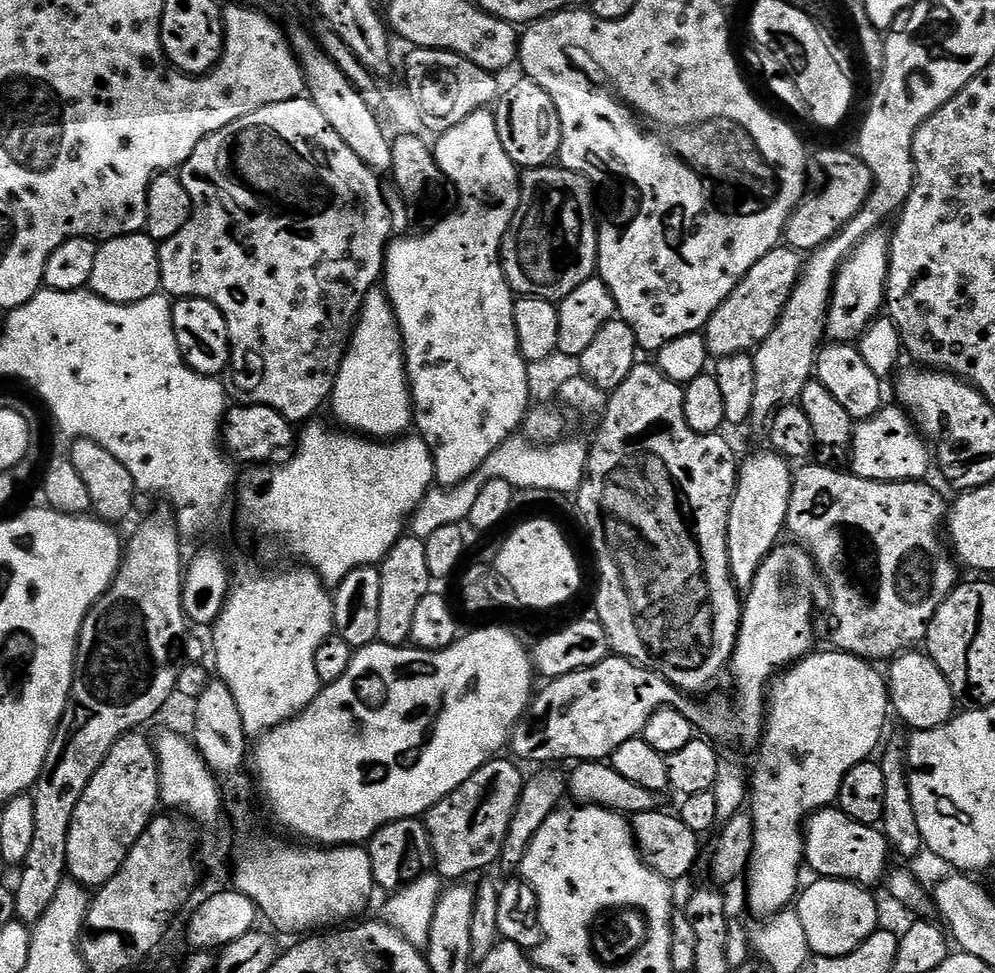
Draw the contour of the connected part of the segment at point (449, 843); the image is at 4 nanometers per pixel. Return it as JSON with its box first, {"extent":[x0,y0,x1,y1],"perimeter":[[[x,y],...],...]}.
{"extent":[422,759,526,882],"perimeter":[[[500,759],[486,761],[479,770],[470,774],[470,778],[466,778],[466,782],[462,782],[462,786],[458,786],[458,790],[442,797],[423,817],[422,823],[428,831],[432,847],[434,872],[444,882],[463,881],[471,872],[480,872],[500,859],[506,842],[506,830],[510,830],[510,818],[514,818],[526,779],[525,773],[520,773],[519,763]]]}

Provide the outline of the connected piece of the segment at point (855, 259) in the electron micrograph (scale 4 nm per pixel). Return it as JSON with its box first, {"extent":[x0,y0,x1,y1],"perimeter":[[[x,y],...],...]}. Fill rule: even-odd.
{"extent":[826,231,890,344],"perimeter":[[[887,231],[871,232],[840,265],[828,301],[826,336],[829,341],[838,344],[859,341],[869,324],[881,315],[886,304],[889,247],[890,236]]]}

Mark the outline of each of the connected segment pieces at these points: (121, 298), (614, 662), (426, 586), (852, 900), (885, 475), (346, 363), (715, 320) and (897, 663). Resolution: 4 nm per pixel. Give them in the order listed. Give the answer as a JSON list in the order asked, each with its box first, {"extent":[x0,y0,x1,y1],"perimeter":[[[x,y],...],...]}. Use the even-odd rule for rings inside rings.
[{"extent":[88,231,161,304],"perimeter":[[[143,231],[105,239],[96,249],[94,274],[90,274],[88,288],[106,302],[115,304],[133,304],[157,295],[161,291],[158,244]]]},{"extent":[511,543,822,766],"perimeter":[[[781,543],[773,548],[770,555],[758,566],[752,586],[747,589],[745,595],[748,597],[743,597],[742,600],[740,629],[730,661],[730,672],[736,675],[732,680],[733,686],[736,687],[732,700],[716,700],[709,708],[691,704],[688,701],[691,699],[686,698],[685,693],[657,672],[651,672],[641,664],[633,664],[630,660],[623,660],[621,656],[612,654],[607,660],[595,664],[593,668],[583,668],[581,672],[571,672],[549,679],[545,683],[548,685],[541,692],[540,689],[536,692],[531,705],[520,715],[519,722],[512,728],[511,755],[517,761],[529,760],[530,763],[536,764],[532,766],[548,766],[553,762],[560,762],[556,760],[604,762],[611,758],[618,746],[622,746],[622,742],[637,739],[643,733],[646,722],[658,709],[667,707],[679,708],[691,724],[699,731],[700,728],[704,731],[701,733],[705,737],[721,745],[737,744],[740,748],[755,749],[764,734],[766,697],[774,677],[813,651],[812,611],[816,608],[816,595],[819,592],[822,592],[822,581],[811,556],[795,543]]]},{"extent":[378,534,434,648],"perimeter":[[[411,534],[401,536],[400,541],[384,555],[378,567],[382,578],[378,606],[378,641],[398,648],[411,641],[410,626],[414,624],[414,610],[418,610],[418,602],[422,602],[422,598],[428,595],[434,584],[430,566],[426,566],[424,541]]]},{"extent":[794,879,880,956],"perimeter":[[[813,879],[808,889],[805,887],[795,901],[794,910],[806,930],[809,949],[818,956],[845,956],[854,951],[870,934],[877,931],[880,908],[863,884],[850,880]]]},{"extent":[850,406,934,480],"perimeter":[[[885,406],[878,414],[868,420],[859,421],[852,430],[852,446],[850,449],[850,471],[853,476],[861,476],[864,480],[919,480],[934,468],[934,456],[928,453],[929,441],[920,435],[913,419],[899,406]]]},{"extent":[331,290,413,438],"perimeter":[[[383,290],[366,294],[356,327],[352,330],[352,338],[348,341],[348,349],[344,351],[338,378],[334,382],[331,408],[332,416],[337,420],[335,423],[341,429],[365,438],[400,438],[413,427],[412,394],[408,386],[408,371],[404,369],[404,339],[400,337],[400,327],[392,313],[392,304]]]},{"extent":[702,246,802,357],"perimeter":[[[777,246],[766,254],[738,282],[738,286],[714,310],[702,329],[704,341],[713,357],[733,356],[739,352],[751,353],[772,333],[780,320],[782,310],[794,290],[802,271],[801,253],[787,246]]]},{"extent":[886,650,958,732],"perimeter":[[[909,650],[900,653],[887,665],[886,683],[890,697],[890,708],[909,724],[909,729],[925,732],[942,726],[952,719],[958,708],[956,695],[950,690],[950,682],[938,670],[932,657],[920,650]]]}]

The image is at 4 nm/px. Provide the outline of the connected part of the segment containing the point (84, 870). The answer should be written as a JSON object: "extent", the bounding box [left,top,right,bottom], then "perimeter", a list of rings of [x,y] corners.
{"extent":[66,734,161,890],"perimeter":[[[141,734],[122,737],[106,762],[98,766],[90,786],[82,790],[74,818],[70,822],[70,834],[66,842],[68,859],[67,875],[75,883],[83,884],[89,890],[99,890],[126,862],[134,842],[146,830],[146,826],[157,815],[161,807],[160,766],[156,759],[153,741]]]}

